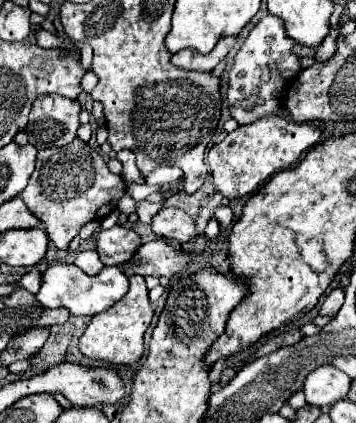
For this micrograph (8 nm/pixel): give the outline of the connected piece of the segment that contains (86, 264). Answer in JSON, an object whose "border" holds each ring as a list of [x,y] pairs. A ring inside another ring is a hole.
{"border":[[[91,250],[79,252],[73,264],[79,266],[79,268],[81,268],[85,274],[89,274],[89,276],[97,276],[97,272],[101,272],[101,268],[103,268],[99,256],[97,256],[97,254],[91,254]]]}

